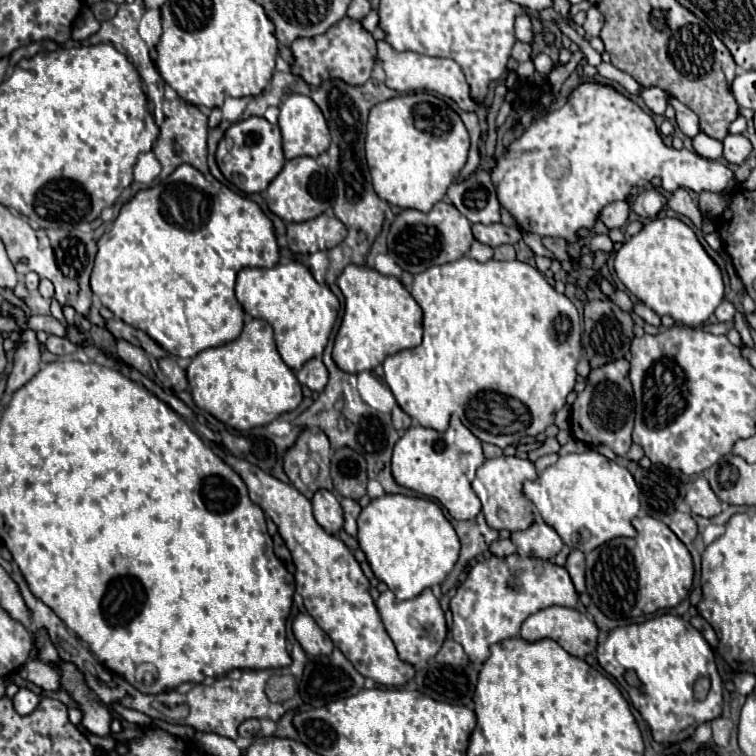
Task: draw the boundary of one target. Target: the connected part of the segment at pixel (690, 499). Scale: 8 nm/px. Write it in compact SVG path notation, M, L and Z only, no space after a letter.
M698 477L688 493L686 493L686 503L690 507L690 511L694 515L700 515L700 517L716 517L720 511L722 511L722 503L720 499L714 495L714 491L710 489L708 481L704 477Z

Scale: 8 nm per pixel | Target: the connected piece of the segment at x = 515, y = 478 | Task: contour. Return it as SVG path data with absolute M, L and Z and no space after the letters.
M494 457L494 459L486 459L480 465L480 469L476 471L476 479L472 481L472 489L482 501L482 513L490 527L508 529L508 531L520 531L520 529L530 527L537 512L535 505L524 497L522 483L526 479L536 479L536 477L538 473L530 459Z

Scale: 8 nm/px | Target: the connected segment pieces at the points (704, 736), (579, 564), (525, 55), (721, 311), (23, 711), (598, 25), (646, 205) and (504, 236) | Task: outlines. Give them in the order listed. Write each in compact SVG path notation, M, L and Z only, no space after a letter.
M707 722L704 723L704 725L700 725L700 727L696 729L692 738L695 742L699 744L704 744L711 739L711 736L712 736L711 723Z
M574 549L570 555L568 555L568 561L566 561L566 569L576 585L576 591L582 593L584 591L584 569L586 569L586 557L582 551Z
M516 41L514 47L512 47L512 57L516 61L528 61L530 59L530 45L528 43L522 43L522 41Z
M722 301L716 309L716 317L718 317L720 323L730 323L734 319L734 313L736 313L736 309L730 301Z
M20 689L16 695L14 695L14 709L20 713L20 715L28 715L36 709L36 705L40 703L40 697L34 695L30 689Z
M592 5L588 11L586 11L586 21L584 21L584 29L586 29L586 35L588 37L594 37L600 33L604 25L604 19L602 19L602 13L598 11L596 5Z
M656 189L642 191L642 193L632 201L634 213L638 213L640 217L648 217L648 219L654 219L664 205L666 205L666 199L664 199Z
M474 223L472 233L480 243L486 243L490 247L498 247L504 243L516 243L520 239L520 231L516 227L506 227L502 223Z

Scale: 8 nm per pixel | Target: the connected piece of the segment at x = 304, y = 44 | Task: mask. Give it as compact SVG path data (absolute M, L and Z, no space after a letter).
M344 17L324 35L318 35L314 39L296 39L290 49L294 55L292 73L302 77L312 91L326 79L342 79L350 85L362 85L370 79L376 63L376 39L362 27L360 21L350 17Z

